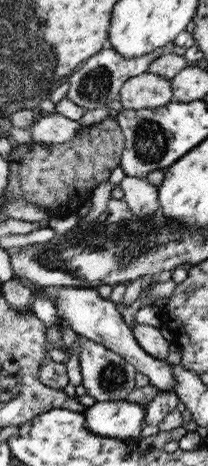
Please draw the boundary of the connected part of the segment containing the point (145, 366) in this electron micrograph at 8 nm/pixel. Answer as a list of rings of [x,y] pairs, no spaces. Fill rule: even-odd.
[[[61,286],[45,288],[44,291],[48,294],[48,299],[51,299],[57,307],[57,324],[68,323],[78,336],[98,342],[109,348],[110,351],[120,354],[138,372],[148,376],[150,384],[158,390],[158,393],[173,391],[177,381],[172,375],[171,365],[166,360],[159,360],[150,356],[146,350],[140,347],[133,329],[126,325],[115,303],[102,299],[98,291],[92,288]]]

